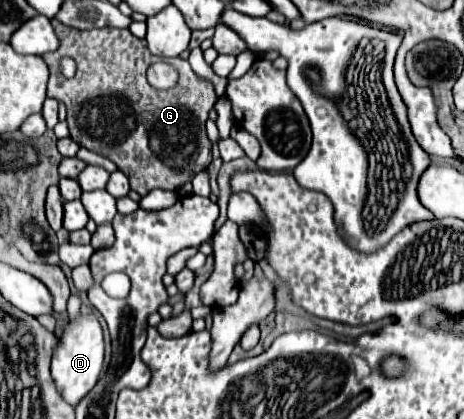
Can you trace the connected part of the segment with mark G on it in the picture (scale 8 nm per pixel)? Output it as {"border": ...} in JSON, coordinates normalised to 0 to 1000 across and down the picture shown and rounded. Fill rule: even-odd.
{"border":[[[110,45],[119,79],[127,84],[131,112],[119,126],[93,131],[97,150],[110,165],[101,232],[114,232],[123,241],[136,241],[144,255],[144,294],[153,313],[153,332],[162,332],[175,351],[196,356],[222,375],[235,375],[248,384],[256,408],[265,408],[282,437],[282,451],[291,451],[300,465],[317,465],[330,451],[360,451],[381,456],[399,437],[407,437],[429,408],[446,403],[455,389],[455,337],[446,332],[442,289],[455,265],[455,255],[468,241],[468,227],[459,217],[459,203],[450,193],[429,189],[412,160],[407,146],[377,136],[377,141],[351,141],[356,150],[369,150],[386,160],[386,203],[360,217],[338,217],[317,198],[317,165],[334,146],[343,146],[325,122],[317,117],[313,93],[295,93],[278,69],[196,69],[196,74],[170,74],[157,64],[144,64],[127,55],[123,45]],[[153,136],[166,150],[162,184],[144,189],[131,174],[131,141]]]}

